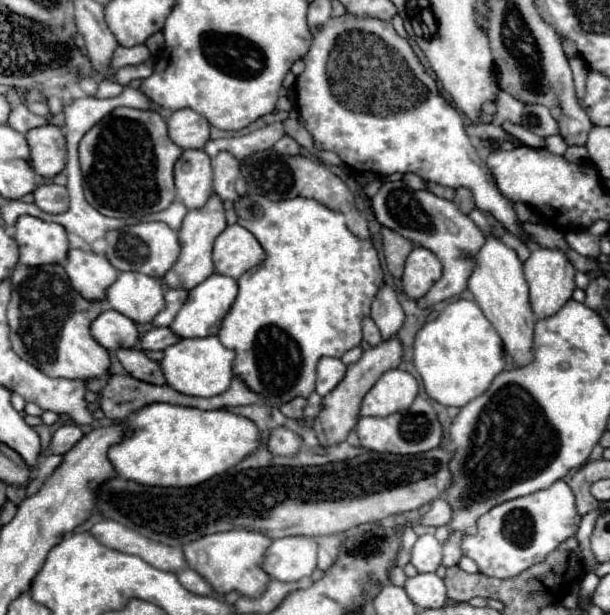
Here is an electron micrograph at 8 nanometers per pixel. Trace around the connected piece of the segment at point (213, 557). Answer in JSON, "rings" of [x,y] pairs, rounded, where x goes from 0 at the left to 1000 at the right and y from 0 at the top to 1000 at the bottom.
{"rings":[[[377,862],[377,865],[357,865],[344,868],[338,875],[325,875],[302,888],[302,901],[308,911],[308,920],[321,927],[334,943],[357,963],[393,963],[403,972],[426,972],[436,963],[436,953],[443,946],[443,933],[426,927],[433,914],[433,901],[443,891],[443,875],[426,865],[407,865],[407,862]]]}

